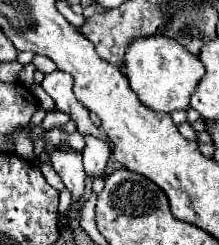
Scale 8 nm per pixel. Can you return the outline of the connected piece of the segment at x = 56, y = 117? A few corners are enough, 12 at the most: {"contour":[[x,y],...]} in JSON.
{"contour":[[54,109],[46,113],[42,127],[60,129],[70,117],[66,113]]}

